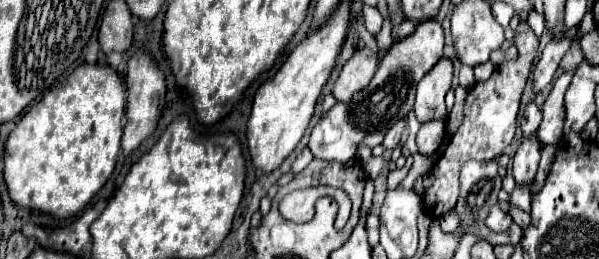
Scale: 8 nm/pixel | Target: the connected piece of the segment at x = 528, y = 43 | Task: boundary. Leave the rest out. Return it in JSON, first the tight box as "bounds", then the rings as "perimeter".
{"bounds":[425,29,539,217],"perimeter":[[[527,29],[519,35],[517,39],[517,59],[505,63],[501,69],[495,69],[495,73],[483,81],[477,83],[469,89],[467,101],[465,101],[465,117],[457,133],[451,137],[447,149],[443,151],[441,159],[433,167],[435,173],[435,183],[425,191],[425,209],[433,217],[443,217],[451,209],[455,209],[461,183],[459,183],[459,173],[465,161],[477,159],[477,161],[491,161],[497,159],[503,149],[511,143],[515,129],[517,129],[517,115],[519,115],[519,105],[521,105],[521,95],[525,89],[525,83],[529,79],[531,67],[535,63],[539,49],[539,39],[533,35],[533,29]]]}

